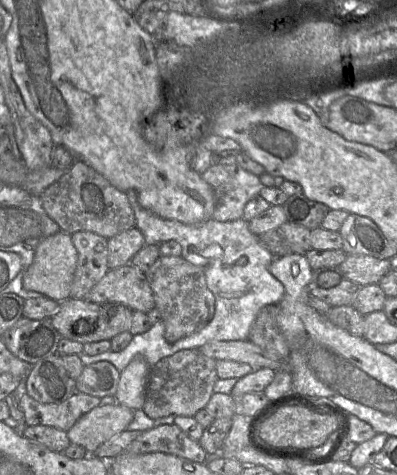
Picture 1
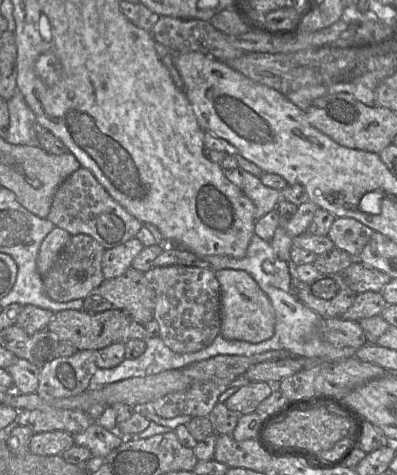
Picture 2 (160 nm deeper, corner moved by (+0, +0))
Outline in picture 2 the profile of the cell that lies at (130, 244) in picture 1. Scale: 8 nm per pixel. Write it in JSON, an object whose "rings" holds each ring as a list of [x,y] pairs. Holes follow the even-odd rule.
{"rings":[[[134,237],[123,244],[106,249],[102,257],[102,272],[106,280],[124,274],[130,267],[134,258],[145,246]]]}

